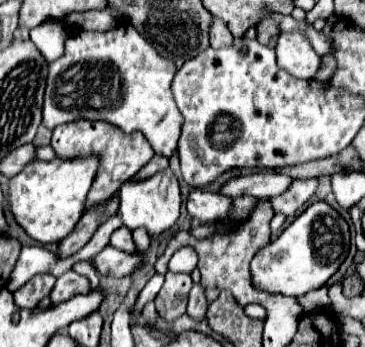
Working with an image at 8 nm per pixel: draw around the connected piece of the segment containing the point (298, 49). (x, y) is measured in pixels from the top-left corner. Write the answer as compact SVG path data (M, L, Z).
M282 32L278 36L276 58L282 70L292 74L294 78L304 78L304 80L312 80L320 66L320 56L314 52L310 42L298 32Z

